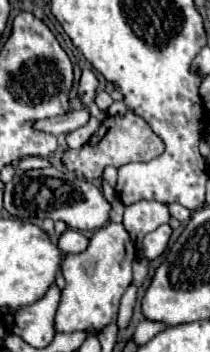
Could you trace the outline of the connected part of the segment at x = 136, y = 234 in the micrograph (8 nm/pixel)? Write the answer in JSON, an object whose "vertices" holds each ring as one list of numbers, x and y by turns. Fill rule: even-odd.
{"vertices":[[138,200,124,210,124,228,128,230,130,238,140,244,142,238,156,230,156,226,166,224,170,220,168,206,156,200]]}

